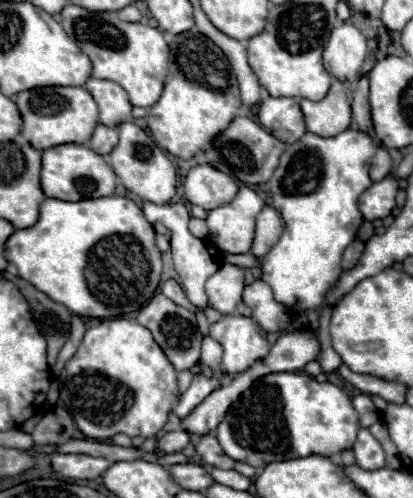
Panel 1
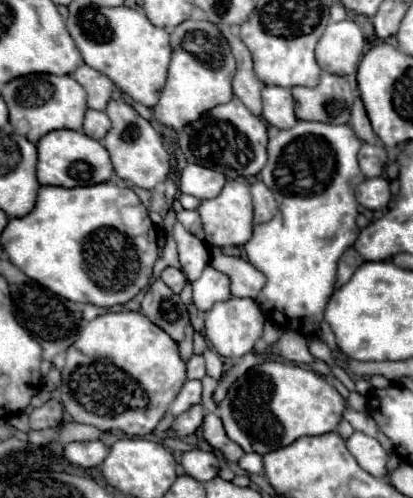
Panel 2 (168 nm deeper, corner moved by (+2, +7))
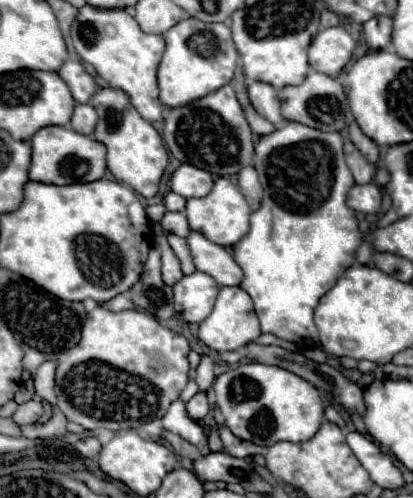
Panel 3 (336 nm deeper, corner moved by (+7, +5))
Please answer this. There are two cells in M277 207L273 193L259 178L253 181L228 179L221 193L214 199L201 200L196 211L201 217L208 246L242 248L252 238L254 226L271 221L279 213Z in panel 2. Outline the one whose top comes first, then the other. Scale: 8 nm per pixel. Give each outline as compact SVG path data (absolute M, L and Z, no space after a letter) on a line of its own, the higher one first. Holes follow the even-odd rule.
M259 178L253 179L250 187L253 198L254 226L271 221L279 213L273 193Z
M228 179L217 197L201 200L196 211L201 217L205 233L204 240L208 246L242 248L252 238L254 213L250 184L251 181L246 179Z

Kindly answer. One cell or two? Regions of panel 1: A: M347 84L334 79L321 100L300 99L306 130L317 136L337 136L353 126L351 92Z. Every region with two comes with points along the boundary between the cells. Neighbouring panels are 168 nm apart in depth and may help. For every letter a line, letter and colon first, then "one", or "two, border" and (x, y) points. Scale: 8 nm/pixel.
A: one

